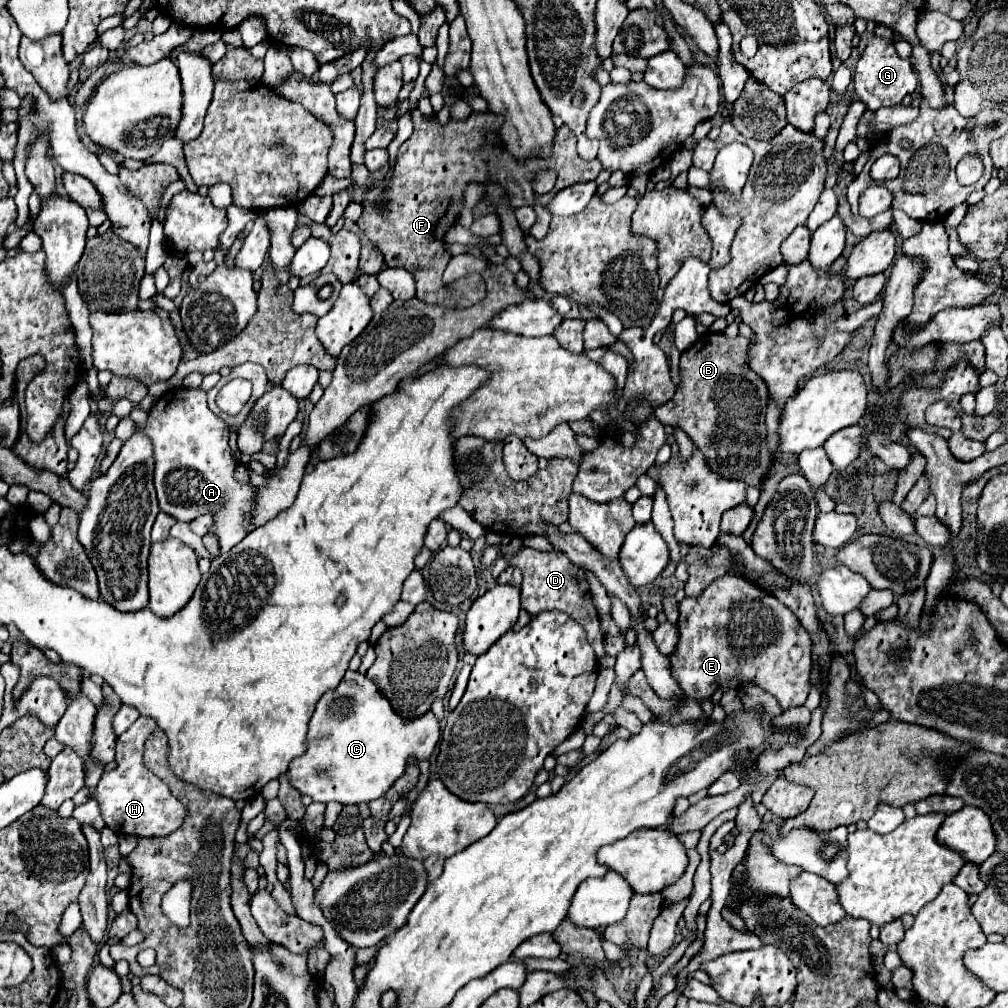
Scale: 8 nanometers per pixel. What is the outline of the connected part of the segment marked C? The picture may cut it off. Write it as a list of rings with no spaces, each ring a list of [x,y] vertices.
[[[347,671],[337,689],[329,689],[309,721],[307,751],[289,765],[291,785],[313,801],[369,803],[383,797],[405,773],[409,759],[427,761],[439,741],[439,721],[429,711],[413,719],[397,715],[377,685],[363,673]]]

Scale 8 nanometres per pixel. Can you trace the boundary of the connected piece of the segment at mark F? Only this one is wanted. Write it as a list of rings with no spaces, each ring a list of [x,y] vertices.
[[[413,109],[411,121],[413,121],[413,127],[415,127],[413,135],[399,147],[395,173],[393,173],[393,179],[391,179],[389,217],[379,215],[377,199],[379,199],[381,187],[373,187],[365,193],[365,199],[361,203],[365,209],[363,209],[363,217],[357,221],[357,225],[371,239],[371,243],[375,243],[381,249],[381,253],[385,255],[385,263],[389,267],[405,267],[407,271],[411,271],[415,275],[417,297],[427,301],[427,303],[443,303],[443,297],[447,297],[447,295],[441,295],[441,287],[443,287],[441,275],[443,275],[447,261],[449,261],[449,255],[443,249],[445,247],[443,237],[445,237],[445,229],[449,229],[455,223],[455,219],[459,217],[459,211],[461,211],[461,205],[463,205],[463,189],[469,181],[485,183],[487,171],[489,171],[491,177],[495,181],[499,181],[501,187],[507,191],[507,195],[511,199],[511,207],[515,209],[515,207],[523,207],[523,205],[535,205],[537,195],[533,191],[533,181],[535,181],[537,171],[541,171],[541,169],[555,169],[555,173],[557,173],[557,183],[555,183],[553,191],[549,193],[549,199],[553,199],[563,187],[569,187],[569,185],[579,183],[579,181],[593,181],[601,171],[601,165],[599,165],[597,159],[585,161],[585,159],[577,157],[577,149],[575,149],[577,137],[565,125],[557,129],[555,151],[551,153],[551,157],[547,161],[533,159],[525,165],[517,165],[515,159],[505,149],[493,149],[491,145],[485,145],[485,129],[497,131],[499,125],[501,125],[501,119],[493,117],[493,113],[471,113],[467,119],[453,119],[451,117],[445,125],[441,125],[435,115],[425,117],[425,115],[421,115],[419,109]]]

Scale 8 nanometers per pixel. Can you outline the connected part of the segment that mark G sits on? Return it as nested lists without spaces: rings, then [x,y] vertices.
[[[873,35],[865,47],[865,53],[861,55],[861,59],[857,63],[857,69],[853,73],[853,83],[855,83],[857,97],[865,103],[865,107],[869,111],[877,111],[881,107],[893,107],[893,105],[901,103],[903,97],[911,95],[919,85],[919,77],[913,71],[911,63],[897,55],[893,41]]]

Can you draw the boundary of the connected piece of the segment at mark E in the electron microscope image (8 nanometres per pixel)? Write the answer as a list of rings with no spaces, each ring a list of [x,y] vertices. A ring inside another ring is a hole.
[[[729,571],[715,579],[699,597],[685,597],[679,601],[679,643],[669,655],[671,675],[679,681],[683,693],[699,701],[711,697],[715,687],[727,689],[729,685],[755,681],[767,693],[771,693],[783,709],[803,705],[809,695],[809,673],[811,673],[811,635],[803,629],[799,619],[779,599],[753,585],[749,577],[737,571]]]

